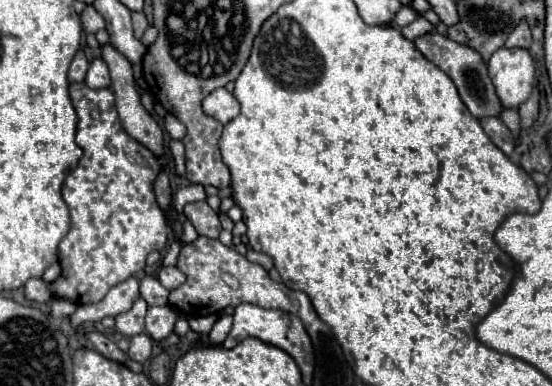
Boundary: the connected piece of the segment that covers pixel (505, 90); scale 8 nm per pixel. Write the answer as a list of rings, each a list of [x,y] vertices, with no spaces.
[[[501,48],[491,56],[487,68],[505,108],[519,108],[531,96],[535,66],[527,50]]]

